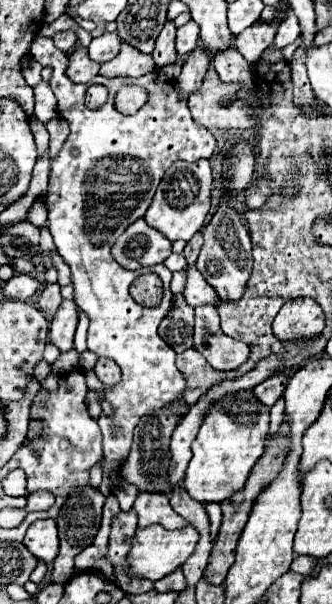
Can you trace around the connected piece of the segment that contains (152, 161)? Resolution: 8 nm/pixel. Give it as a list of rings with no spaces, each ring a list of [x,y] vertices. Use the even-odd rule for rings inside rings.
[[[37,37],[33,41],[31,55],[37,63],[51,65],[59,117],[71,127],[71,133],[53,163],[49,187],[43,193],[43,199],[49,205],[49,223],[53,223],[51,235],[55,239],[57,253],[71,267],[71,281],[75,287],[73,299],[91,319],[87,349],[101,357],[111,357],[121,367],[121,381],[113,387],[105,387],[105,397],[111,403],[113,413],[97,419],[103,433],[101,467],[107,469],[109,481],[119,483],[121,477],[117,469],[123,467],[129,455],[131,435],[139,419],[169,407],[175,401],[183,401],[187,381],[175,367],[175,351],[157,335],[157,327],[171,307],[171,271],[163,263],[136,270],[125,269],[113,259],[111,247],[129,223],[145,215],[167,167],[177,159],[209,159],[215,151],[215,137],[209,129],[191,119],[187,101],[179,99],[173,81],[165,79],[157,69],[139,79],[107,79],[97,75],[91,83],[105,85],[109,89],[109,101],[101,109],[91,111],[83,103],[91,83],[77,85],[69,81],[69,57],[53,45],[51,37]],[[135,83],[145,87],[153,95],[153,101],[147,101],[135,117],[125,117],[115,109],[115,93],[123,85]],[[149,272],[161,277],[165,289],[163,301],[153,309],[145,309],[129,295],[133,279]],[[113,425],[119,425],[123,433],[113,435]]]

